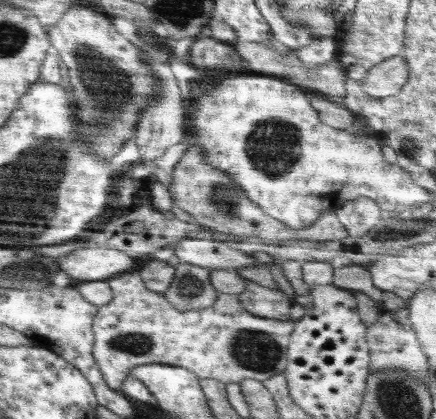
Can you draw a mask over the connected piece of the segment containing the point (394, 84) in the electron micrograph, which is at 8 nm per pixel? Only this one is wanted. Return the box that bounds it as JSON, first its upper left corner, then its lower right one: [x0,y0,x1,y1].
[360,55,408,99]

